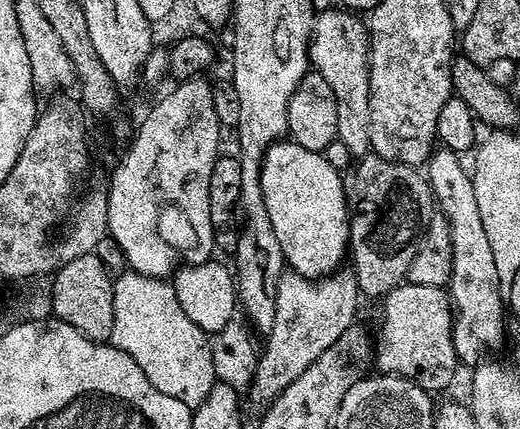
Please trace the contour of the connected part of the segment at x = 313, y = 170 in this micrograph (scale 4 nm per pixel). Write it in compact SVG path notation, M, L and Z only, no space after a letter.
M278 141L272 143L267 149L265 159L261 163L261 188L263 189L263 201L267 205L267 217L271 217L271 226L275 228L275 238L279 241L279 249L283 249L283 257L290 272L302 275L308 279L319 279L322 275L331 275L346 262L347 248L349 246L349 213L350 204L347 202L347 183L341 180L342 172L332 167L325 159L324 154L311 149L303 149L303 145L292 141Z

